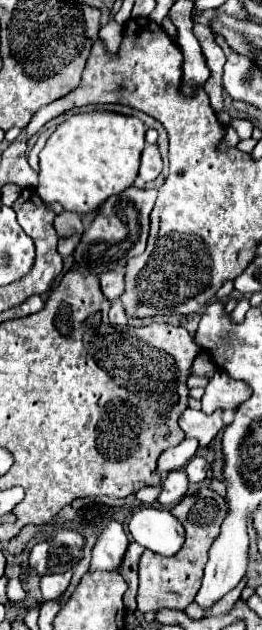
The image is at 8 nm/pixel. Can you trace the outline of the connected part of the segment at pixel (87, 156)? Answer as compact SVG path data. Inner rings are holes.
M89 111L69 117L39 153L39 197L59 201L65 211L87 213L97 209L107 197L133 185L145 147L145 131L141 119L113 111Z

